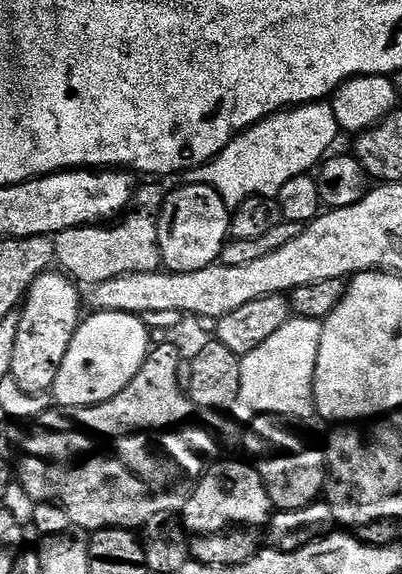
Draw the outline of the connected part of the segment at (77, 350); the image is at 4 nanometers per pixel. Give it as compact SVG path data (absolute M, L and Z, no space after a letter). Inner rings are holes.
M93 312L86 315L77 325L75 338L71 338L71 346L67 346L67 358L63 358L63 366L59 366L59 374L55 374L55 382L51 396L60 407L86 408L99 402L107 402L139 374L143 362L151 351L149 344L149 328L140 316L132 316L130 312Z

